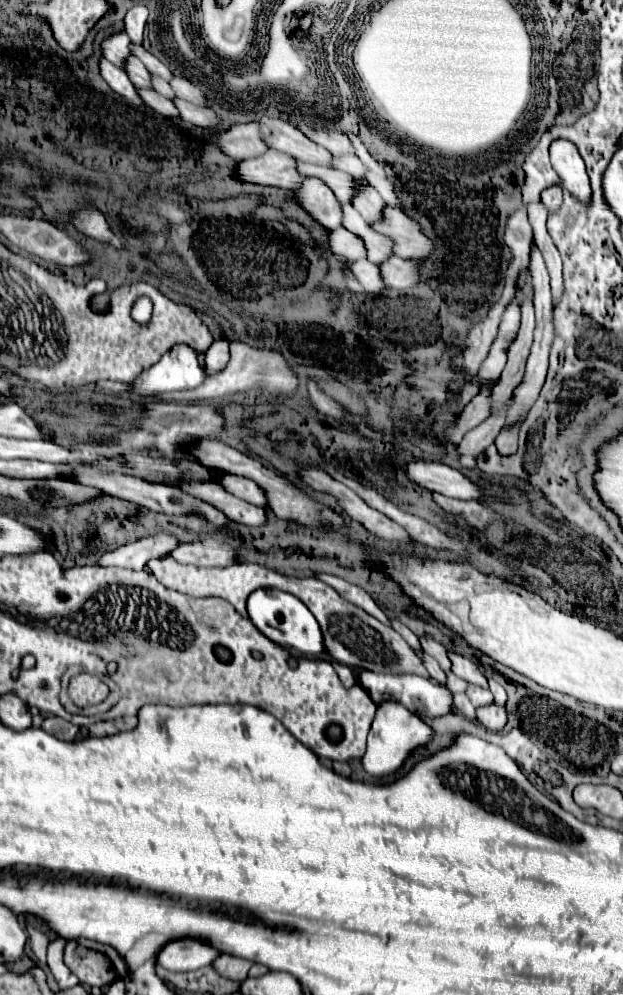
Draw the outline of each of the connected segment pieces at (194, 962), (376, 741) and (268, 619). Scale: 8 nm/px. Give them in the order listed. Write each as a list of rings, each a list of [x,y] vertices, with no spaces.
[[[181,938],[181,940],[173,940],[159,952],[157,964],[173,972],[187,972],[187,970],[213,964],[217,956],[221,956],[221,952],[209,946],[207,942],[199,942],[193,938]]]
[[[383,702],[377,708],[377,714],[375,714],[375,720],[373,720],[373,726],[371,726],[371,732],[367,738],[367,752],[361,760],[363,768],[371,776],[393,774],[403,766],[407,756],[415,748],[429,744],[433,740],[433,736],[435,736],[433,728],[429,724],[423,724],[423,720],[419,720],[419,716],[407,712],[407,708],[403,708],[401,704]]]
[[[255,590],[251,594],[247,612],[249,612],[251,622],[273,642],[277,642],[281,646],[291,646],[291,648],[299,650],[301,654],[315,656],[315,654],[323,652],[323,636],[321,636],[319,624],[299,598],[295,598],[287,592],[281,592],[281,590]]]

